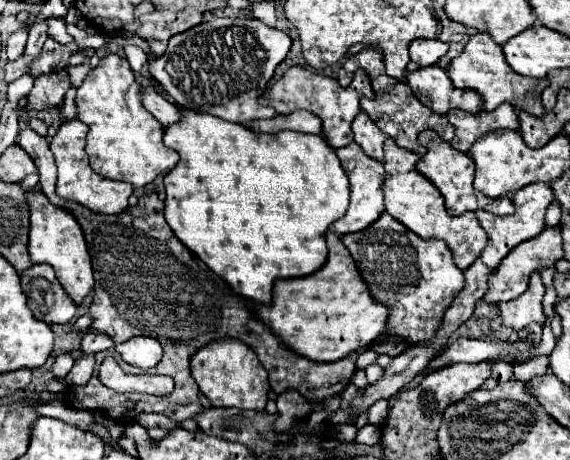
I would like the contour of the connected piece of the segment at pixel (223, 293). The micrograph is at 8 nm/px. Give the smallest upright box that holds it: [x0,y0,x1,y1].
[16,129,358,421]

